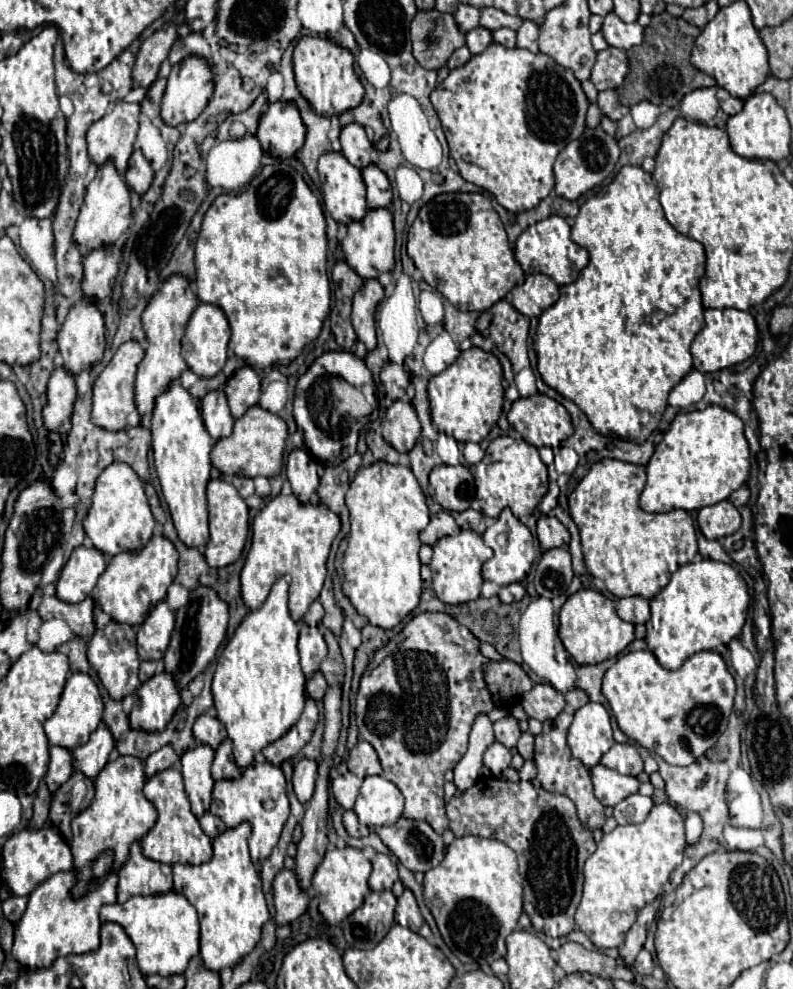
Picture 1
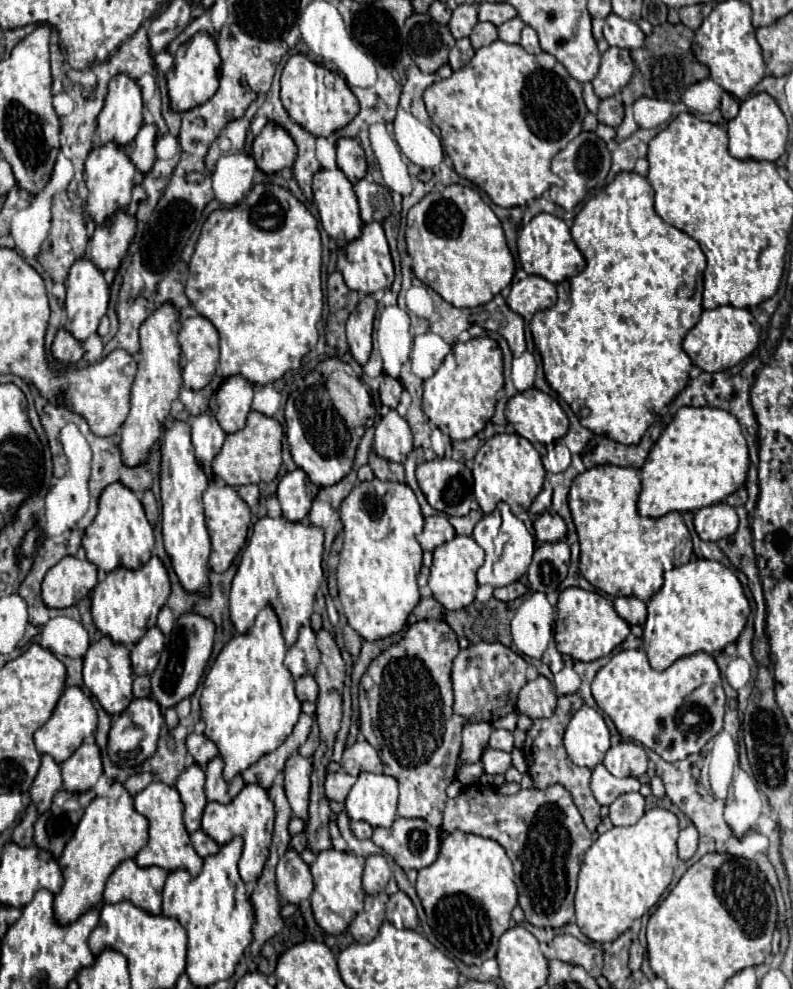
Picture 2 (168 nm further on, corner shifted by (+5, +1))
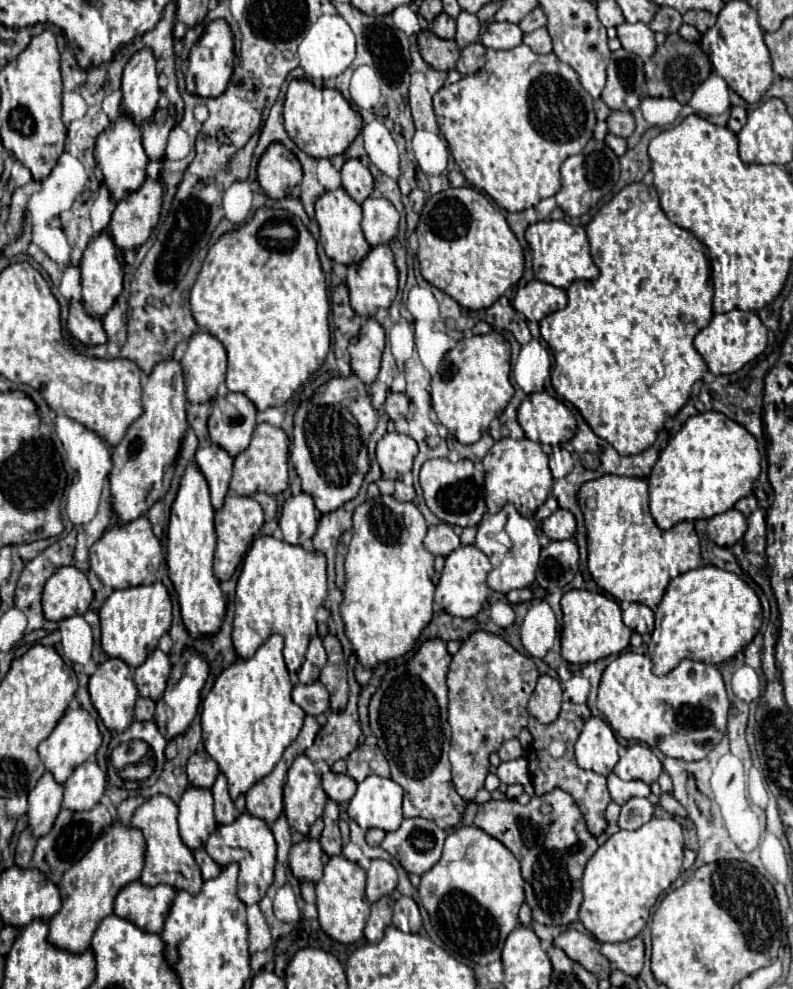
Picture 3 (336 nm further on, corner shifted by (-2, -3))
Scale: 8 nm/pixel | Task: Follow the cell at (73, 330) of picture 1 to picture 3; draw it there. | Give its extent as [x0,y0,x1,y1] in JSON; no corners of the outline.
[81,230,123,316]

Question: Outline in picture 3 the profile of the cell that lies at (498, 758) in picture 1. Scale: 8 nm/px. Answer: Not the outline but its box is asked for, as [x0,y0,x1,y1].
[497,758,529,784]

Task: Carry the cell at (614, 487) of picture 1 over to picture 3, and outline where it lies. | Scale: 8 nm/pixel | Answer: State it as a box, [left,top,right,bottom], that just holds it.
[579,476,701,610]

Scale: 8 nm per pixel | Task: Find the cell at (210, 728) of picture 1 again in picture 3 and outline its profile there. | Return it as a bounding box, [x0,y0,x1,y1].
[187,748,219,790]

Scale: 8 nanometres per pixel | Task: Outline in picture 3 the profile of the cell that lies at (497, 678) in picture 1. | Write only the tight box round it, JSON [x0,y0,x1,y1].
[447,632,537,802]

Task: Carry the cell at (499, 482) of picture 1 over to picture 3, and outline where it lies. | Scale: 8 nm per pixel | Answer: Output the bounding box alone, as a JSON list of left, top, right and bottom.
[483,438,553,516]

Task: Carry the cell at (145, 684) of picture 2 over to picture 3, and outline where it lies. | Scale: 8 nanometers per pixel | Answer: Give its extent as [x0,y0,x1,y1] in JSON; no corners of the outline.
[135,698,155,722]

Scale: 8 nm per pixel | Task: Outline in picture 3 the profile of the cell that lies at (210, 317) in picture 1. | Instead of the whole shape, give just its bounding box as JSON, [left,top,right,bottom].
[181,332,227,404]

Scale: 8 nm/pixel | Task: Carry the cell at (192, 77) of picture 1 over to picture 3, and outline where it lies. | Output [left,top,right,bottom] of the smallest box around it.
[187,18,235,98]

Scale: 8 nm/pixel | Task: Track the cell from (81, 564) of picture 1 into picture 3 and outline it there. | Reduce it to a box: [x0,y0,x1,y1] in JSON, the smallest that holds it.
[43,568,93,622]

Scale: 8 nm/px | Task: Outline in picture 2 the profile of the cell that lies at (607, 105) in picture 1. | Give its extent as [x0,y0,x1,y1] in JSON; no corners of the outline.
[598,96,624,126]

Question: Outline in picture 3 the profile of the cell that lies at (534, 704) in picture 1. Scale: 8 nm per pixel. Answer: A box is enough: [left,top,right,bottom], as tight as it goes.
[529,676,561,724]

